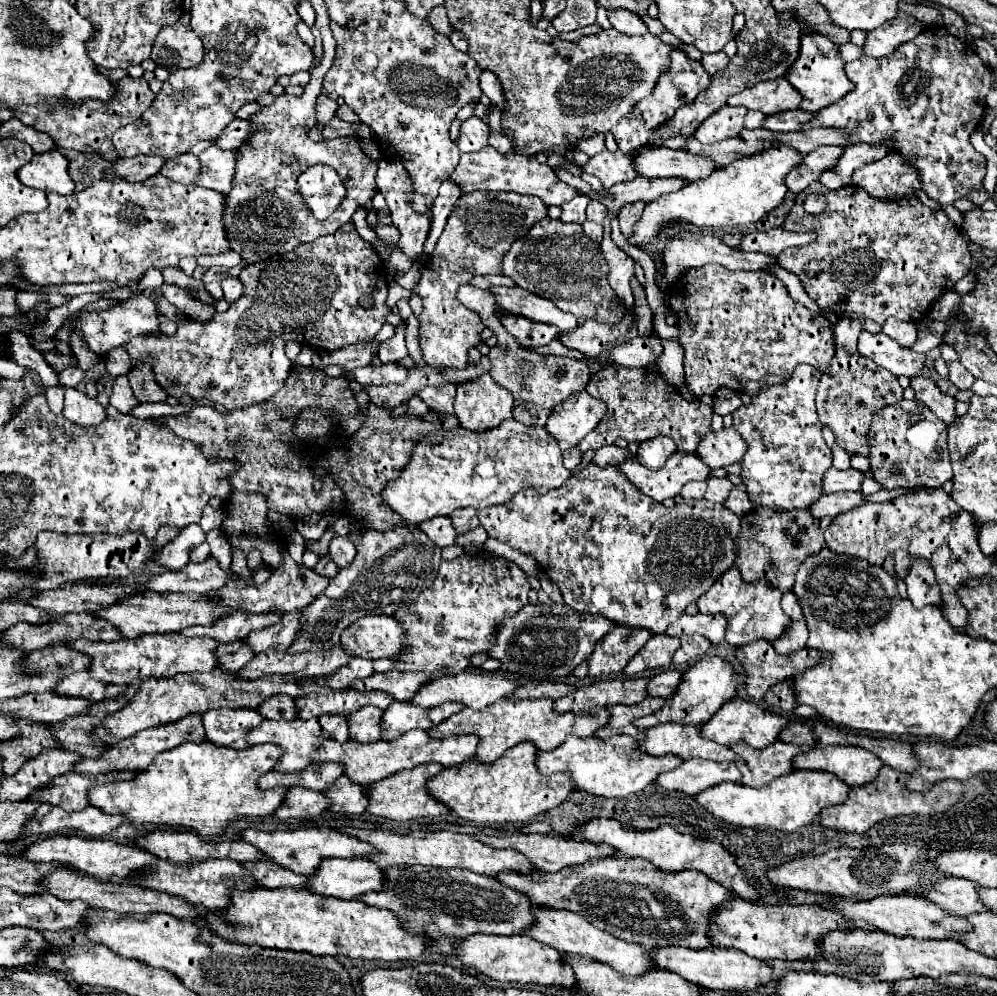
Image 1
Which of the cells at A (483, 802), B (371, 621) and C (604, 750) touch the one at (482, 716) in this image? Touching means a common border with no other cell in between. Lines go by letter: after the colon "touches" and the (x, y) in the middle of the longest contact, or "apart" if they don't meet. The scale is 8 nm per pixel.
A: touches (506, 751)
B: apart
C: touches (566, 738)

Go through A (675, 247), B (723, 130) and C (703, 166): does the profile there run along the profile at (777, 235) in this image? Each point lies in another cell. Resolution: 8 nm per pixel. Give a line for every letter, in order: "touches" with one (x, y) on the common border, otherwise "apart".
A: touches (757, 252)
B: apart
C: apart

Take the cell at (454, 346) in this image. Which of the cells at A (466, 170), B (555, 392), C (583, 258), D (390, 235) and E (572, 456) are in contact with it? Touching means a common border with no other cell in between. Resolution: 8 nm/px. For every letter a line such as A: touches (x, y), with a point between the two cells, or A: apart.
A: touches (508, 191)
B: touches (467, 306)
C: touches (515, 242)
D: apart
E: apart

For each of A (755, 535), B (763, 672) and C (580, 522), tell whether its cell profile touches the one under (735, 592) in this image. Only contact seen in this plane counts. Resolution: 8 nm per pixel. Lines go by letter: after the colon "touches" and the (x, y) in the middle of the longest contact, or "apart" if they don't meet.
A: touches (757, 581)
B: touches (754, 641)
C: touches (713, 584)

